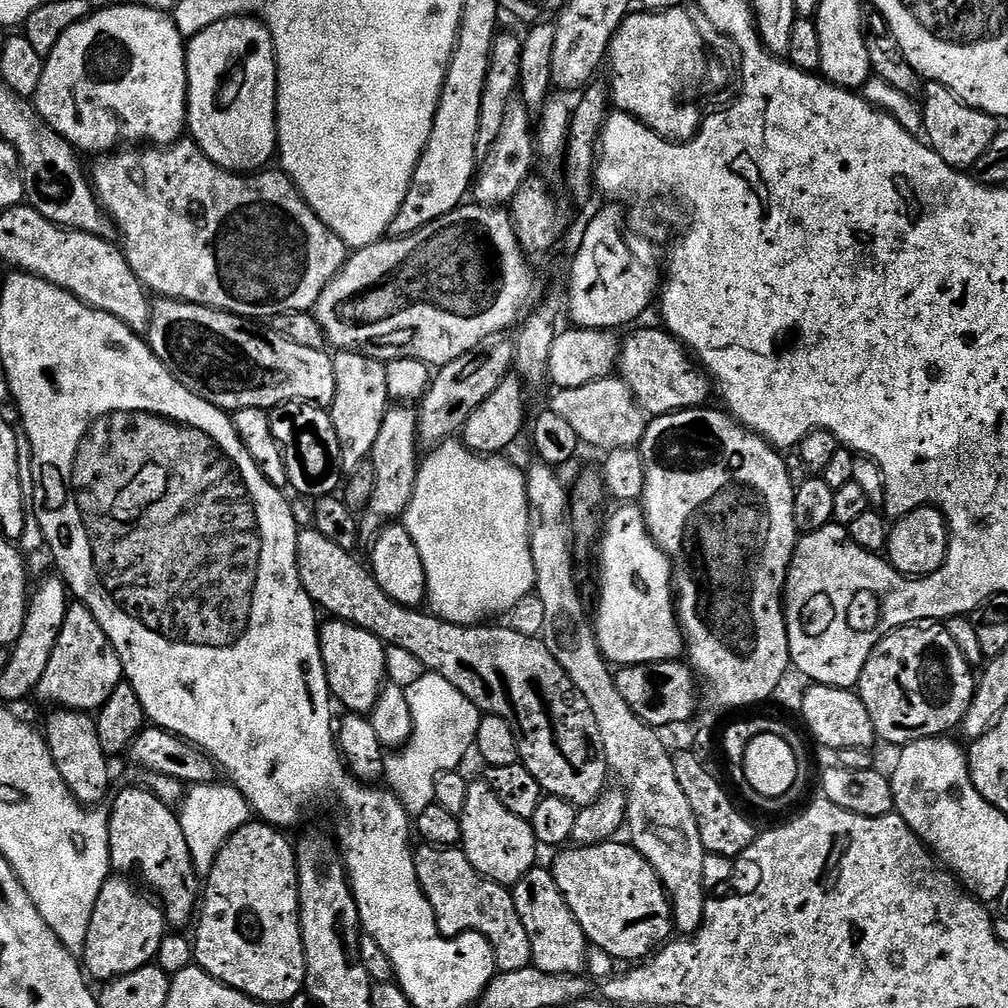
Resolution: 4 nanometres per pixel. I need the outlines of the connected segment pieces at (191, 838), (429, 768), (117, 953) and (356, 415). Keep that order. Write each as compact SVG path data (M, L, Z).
M213 782L211 784L198 784L189 787L178 806L180 825L183 837L186 838L187 849L196 873L199 877L207 877L213 868L217 854L226 841L234 833L247 824L253 817L252 808L248 800L231 783Z
M425 671L414 686L407 688L410 714L413 718L412 736L399 750L385 755L384 780L387 787L402 802L409 817L415 818L436 802L434 786L436 779L443 772L454 772L461 767L460 763L473 751L481 711L462 694L462 690L454 690L446 678Z
M109 878L98 894L98 902L94 902L94 914L90 918L90 930L86 930L82 953L83 971L93 981L114 980L117 976L125 976L153 963L165 938L166 921L163 908L159 903L139 896L127 882L129 883L124 878Z
M337 351L332 356L336 393L330 409L334 430L340 443L340 462L345 469L355 470L363 460L372 455L374 442L378 442L378 430L390 407L386 386L385 361L363 356L360 352Z

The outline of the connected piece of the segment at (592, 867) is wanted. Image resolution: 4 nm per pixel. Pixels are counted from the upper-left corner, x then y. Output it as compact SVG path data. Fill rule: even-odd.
M616 843L595 844L585 848L565 847L559 853L561 856L550 864L550 871L574 918L578 918L582 930L588 935L589 945L601 948L616 962L640 962L649 954L655 953L673 935L672 903L668 901L668 893L664 891L664 884L658 874L645 862L642 854L631 843Z

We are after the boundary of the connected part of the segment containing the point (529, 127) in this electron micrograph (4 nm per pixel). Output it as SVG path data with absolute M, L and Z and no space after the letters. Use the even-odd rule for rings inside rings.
M513 98L508 103L506 118L502 121L502 130L498 133L498 140L492 144L492 149L482 157L478 164L478 171L474 177L475 203L485 206L504 206L518 194L518 190L525 180L529 179L534 160L534 132L530 113L524 101Z

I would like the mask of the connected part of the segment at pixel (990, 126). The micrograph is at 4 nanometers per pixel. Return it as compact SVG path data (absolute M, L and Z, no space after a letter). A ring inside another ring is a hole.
M925 83L922 88L923 135L927 143L952 168L971 169L990 150L998 131L997 117L962 102L946 86Z

